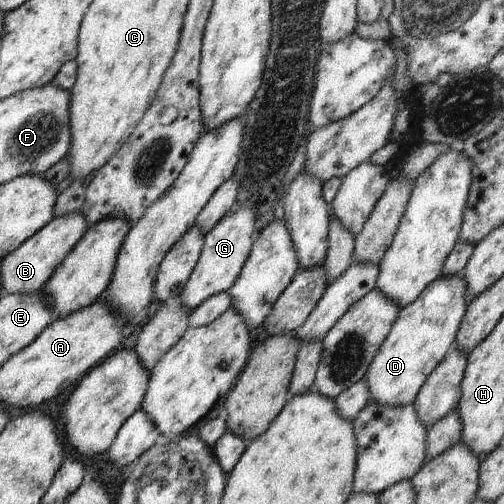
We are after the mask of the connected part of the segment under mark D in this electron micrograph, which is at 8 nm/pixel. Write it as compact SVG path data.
M459 274L451 277L441 275L434 282L431 282L411 305L400 310L396 322L392 325L386 340L380 346L378 354L370 363L363 379L368 387L370 403L374 402L378 405L391 407L413 404L428 375L436 370L436 367L446 358L446 355L454 346L459 324L467 309L465 290L465 280Z

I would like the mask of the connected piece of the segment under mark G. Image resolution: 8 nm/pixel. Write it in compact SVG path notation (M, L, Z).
M247 201L236 212L221 218L220 222L217 222L216 226L213 226L213 229L206 234L200 258L186 281L182 294L178 297L181 304L187 308L188 314L198 308L207 298L227 292L236 282L244 263L251 254L251 246L255 242L255 237L258 235L256 220L257 212Z

